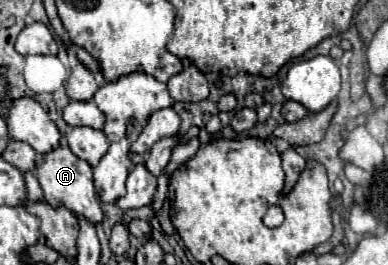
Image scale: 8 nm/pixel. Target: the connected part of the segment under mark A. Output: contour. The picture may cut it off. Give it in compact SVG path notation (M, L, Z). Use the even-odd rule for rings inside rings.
M57 146L51 152L45 152L41 160L37 160L37 178L49 204L63 204L73 214L85 216L91 224L103 220L101 204L93 188L93 168L85 160L77 158L67 146Z

